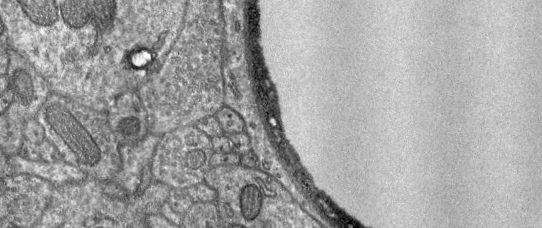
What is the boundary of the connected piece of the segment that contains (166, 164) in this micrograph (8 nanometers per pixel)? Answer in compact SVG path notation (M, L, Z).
M196 126L179 127L165 133L158 142L152 161L153 180L168 185L171 189L187 189L204 182L206 173L211 168L213 154L211 139Z

